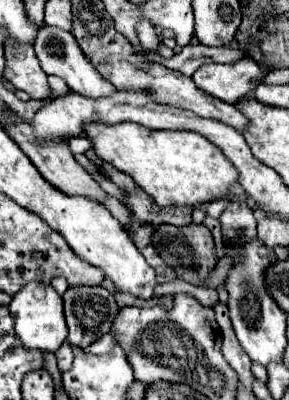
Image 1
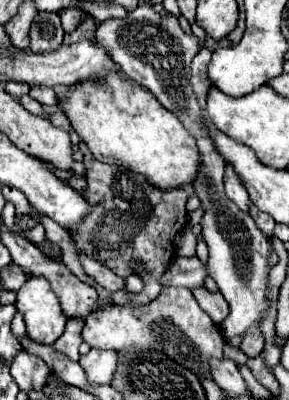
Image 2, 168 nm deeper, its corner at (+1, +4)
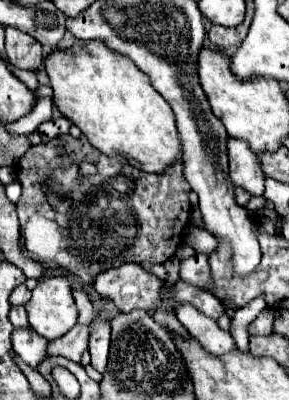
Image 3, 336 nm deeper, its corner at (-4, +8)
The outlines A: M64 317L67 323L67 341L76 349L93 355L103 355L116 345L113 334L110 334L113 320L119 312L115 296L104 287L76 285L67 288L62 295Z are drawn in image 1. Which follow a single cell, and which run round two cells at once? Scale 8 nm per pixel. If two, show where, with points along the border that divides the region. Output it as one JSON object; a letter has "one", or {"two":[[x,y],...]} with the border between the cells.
{"A":{"two":[[109,333],[104,333],[87,346],[81,348]]}}

